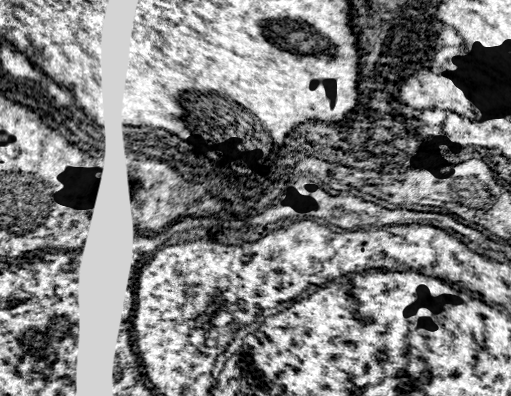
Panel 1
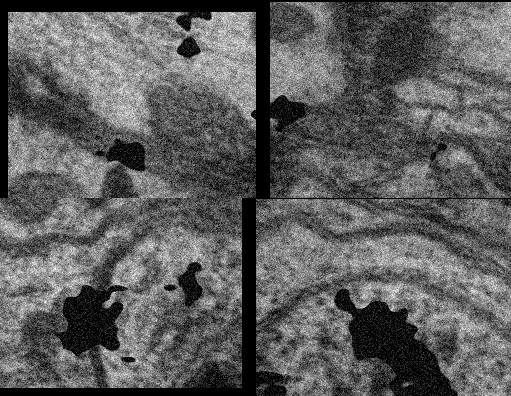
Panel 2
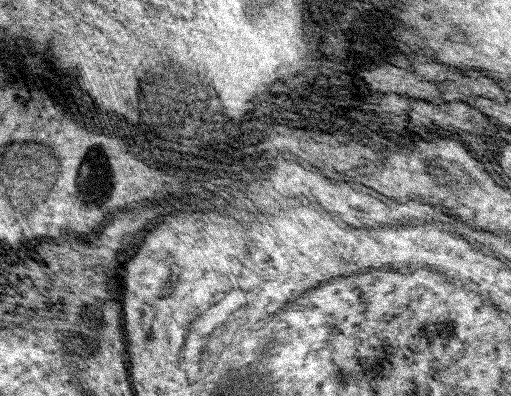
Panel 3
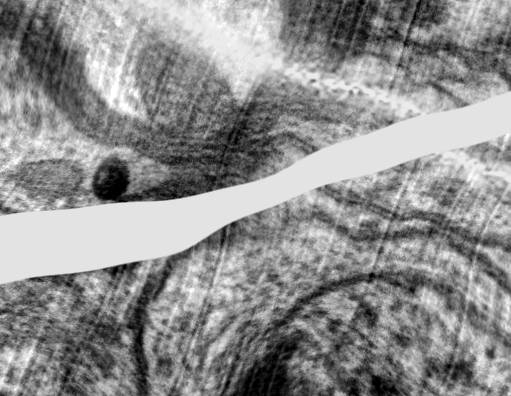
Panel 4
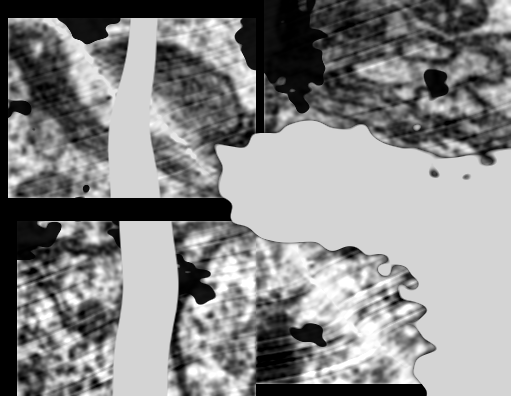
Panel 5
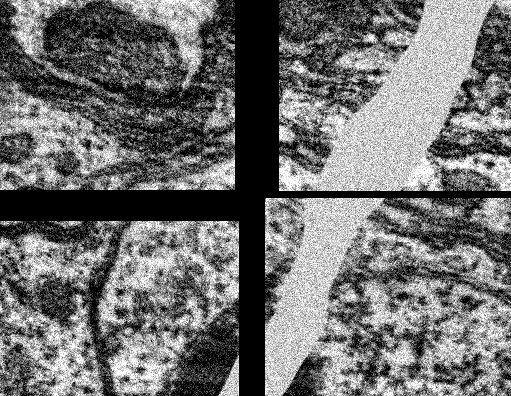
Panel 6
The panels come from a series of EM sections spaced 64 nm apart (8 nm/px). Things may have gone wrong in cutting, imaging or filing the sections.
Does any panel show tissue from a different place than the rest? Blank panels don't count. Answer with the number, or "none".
none

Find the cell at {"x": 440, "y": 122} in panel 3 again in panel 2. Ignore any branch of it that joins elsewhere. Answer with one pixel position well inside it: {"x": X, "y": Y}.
{"x": 479, "y": 123}

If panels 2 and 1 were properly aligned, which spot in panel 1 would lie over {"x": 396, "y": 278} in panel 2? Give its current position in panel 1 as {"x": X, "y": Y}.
{"x": 408, "y": 268}

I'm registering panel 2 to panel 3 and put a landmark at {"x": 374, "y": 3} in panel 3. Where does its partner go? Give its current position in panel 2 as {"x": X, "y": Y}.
{"x": 400, "y": 15}

